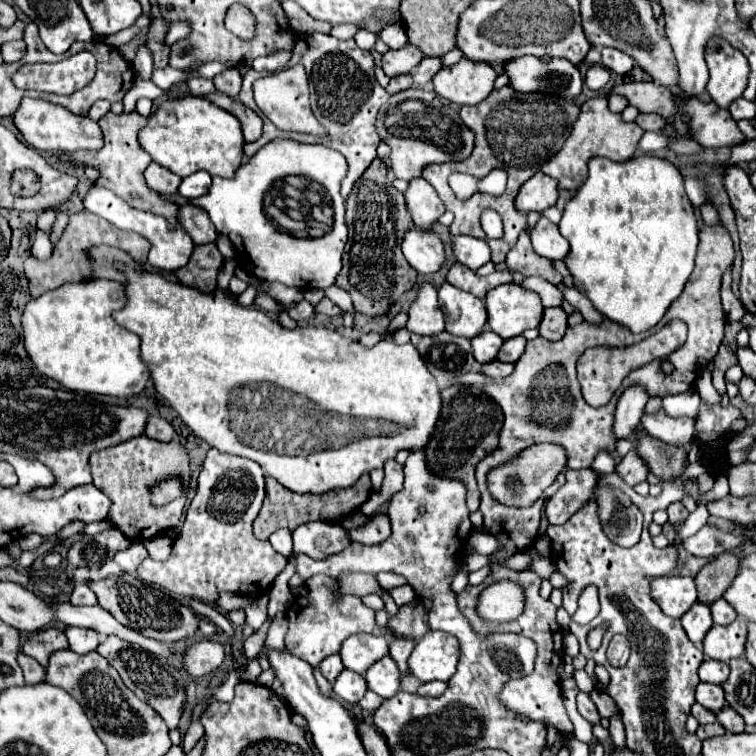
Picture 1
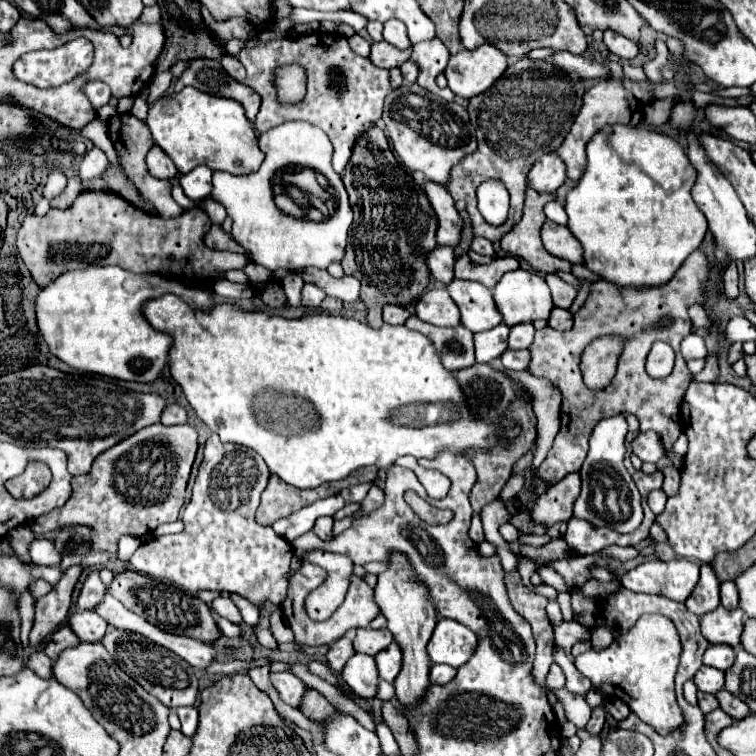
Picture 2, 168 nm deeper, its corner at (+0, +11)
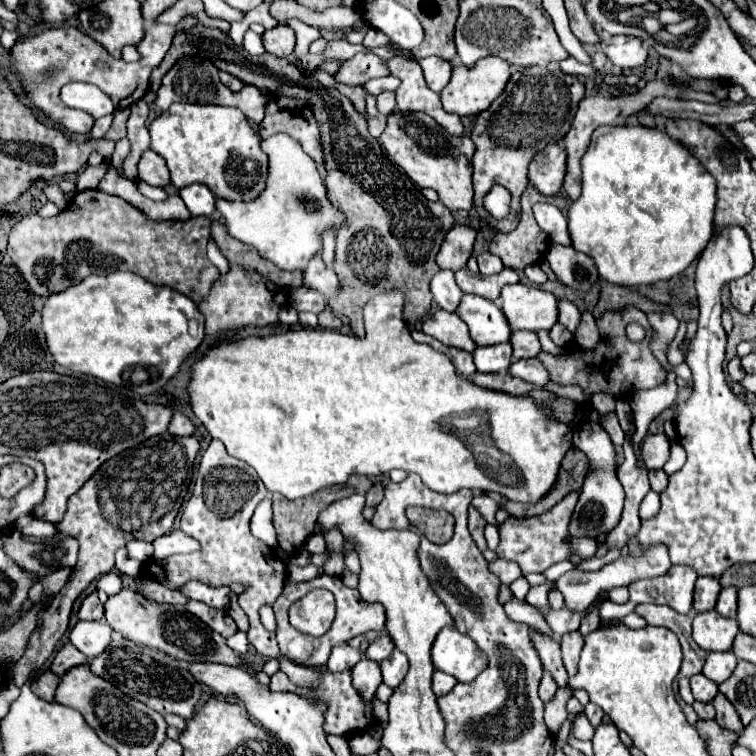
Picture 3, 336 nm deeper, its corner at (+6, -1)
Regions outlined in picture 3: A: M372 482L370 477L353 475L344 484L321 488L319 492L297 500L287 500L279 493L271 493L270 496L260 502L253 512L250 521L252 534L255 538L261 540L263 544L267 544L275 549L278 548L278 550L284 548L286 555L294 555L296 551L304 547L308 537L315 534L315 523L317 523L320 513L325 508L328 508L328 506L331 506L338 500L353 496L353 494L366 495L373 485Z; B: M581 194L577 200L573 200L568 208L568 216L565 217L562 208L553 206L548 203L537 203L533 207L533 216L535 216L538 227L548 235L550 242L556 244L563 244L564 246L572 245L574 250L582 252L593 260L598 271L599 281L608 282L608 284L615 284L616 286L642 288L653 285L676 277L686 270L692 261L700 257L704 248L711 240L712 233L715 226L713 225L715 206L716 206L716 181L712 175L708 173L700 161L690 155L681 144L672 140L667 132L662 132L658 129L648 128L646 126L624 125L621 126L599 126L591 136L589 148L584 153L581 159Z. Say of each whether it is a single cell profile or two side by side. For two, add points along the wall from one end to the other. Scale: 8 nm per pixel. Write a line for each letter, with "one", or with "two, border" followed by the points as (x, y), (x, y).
A: two, border (270, 496), (271, 521), (276, 532), (277, 547)
B: two, border (567, 217), (566, 226), (571, 244)

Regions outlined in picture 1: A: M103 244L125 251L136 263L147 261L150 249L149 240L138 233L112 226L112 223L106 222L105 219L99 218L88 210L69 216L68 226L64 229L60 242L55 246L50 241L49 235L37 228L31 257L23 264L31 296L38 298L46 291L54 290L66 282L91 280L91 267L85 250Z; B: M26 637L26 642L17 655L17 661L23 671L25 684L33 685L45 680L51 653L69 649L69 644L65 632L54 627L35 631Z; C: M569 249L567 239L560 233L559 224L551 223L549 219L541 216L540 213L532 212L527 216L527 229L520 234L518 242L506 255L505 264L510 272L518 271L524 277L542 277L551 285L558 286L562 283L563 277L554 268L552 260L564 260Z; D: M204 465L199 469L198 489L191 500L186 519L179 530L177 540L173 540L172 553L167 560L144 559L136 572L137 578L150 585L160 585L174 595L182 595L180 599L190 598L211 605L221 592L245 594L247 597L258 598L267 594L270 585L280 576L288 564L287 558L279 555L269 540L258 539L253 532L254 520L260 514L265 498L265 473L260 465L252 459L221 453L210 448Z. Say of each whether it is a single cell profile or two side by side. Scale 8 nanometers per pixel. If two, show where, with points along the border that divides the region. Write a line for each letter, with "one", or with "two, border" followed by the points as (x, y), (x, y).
A: two, border (53, 246), (51, 254), (45, 260), (39, 260), (31, 256)
B: two, border (21, 652), (32, 656), (45, 668)
C: two, border (541, 216), (528, 231), (528, 236), (531, 247), (538, 254), (551, 261)
D: one

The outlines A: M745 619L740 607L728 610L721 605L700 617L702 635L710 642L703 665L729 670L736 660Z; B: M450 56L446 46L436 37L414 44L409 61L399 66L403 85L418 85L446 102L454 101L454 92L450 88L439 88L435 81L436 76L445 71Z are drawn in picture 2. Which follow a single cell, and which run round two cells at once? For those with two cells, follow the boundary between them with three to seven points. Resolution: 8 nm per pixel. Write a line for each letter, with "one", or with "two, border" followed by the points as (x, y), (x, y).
A: two, border (710, 644), (722, 642), (737, 648)
B: two, border (409, 61), (418, 69), (414, 80), (415, 84)

